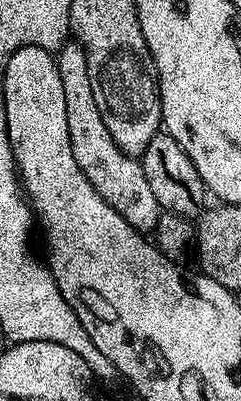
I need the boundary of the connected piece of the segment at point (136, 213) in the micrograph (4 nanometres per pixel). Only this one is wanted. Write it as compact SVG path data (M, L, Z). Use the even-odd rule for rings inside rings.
M64 43L57 51L57 60L61 83L65 87L65 111L69 115L69 139L73 147L73 157L77 159L77 167L81 167L81 171L89 179L91 186L140 233L147 235L150 234L150 229L151 232L158 230L161 210L157 203L157 195L153 195L153 187L149 187L149 179L145 179L142 164L132 154L126 153L109 133L109 127L105 127L105 119L97 107L97 99L93 99L93 83L89 83L87 52L78 43Z

